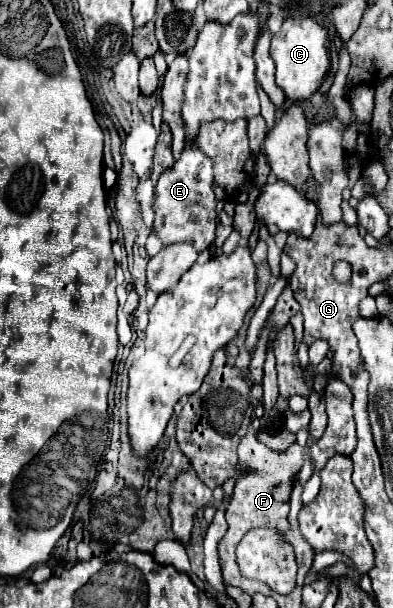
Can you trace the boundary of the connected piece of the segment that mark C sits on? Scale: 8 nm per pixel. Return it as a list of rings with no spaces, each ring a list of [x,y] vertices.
[[[309,16],[287,18],[281,30],[275,32],[271,38],[271,58],[277,66],[277,86],[283,88],[287,100],[303,102],[319,90],[329,72],[329,32],[325,26],[317,24],[317,20]]]

